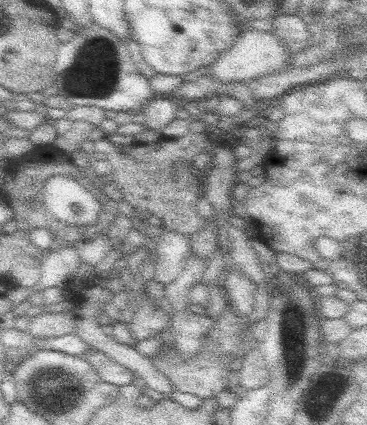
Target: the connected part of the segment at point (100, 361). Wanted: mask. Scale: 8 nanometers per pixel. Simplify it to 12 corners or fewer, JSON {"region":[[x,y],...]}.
{"region":[[91,348],[81,356],[102,380],[119,387],[132,384],[133,371]]}

